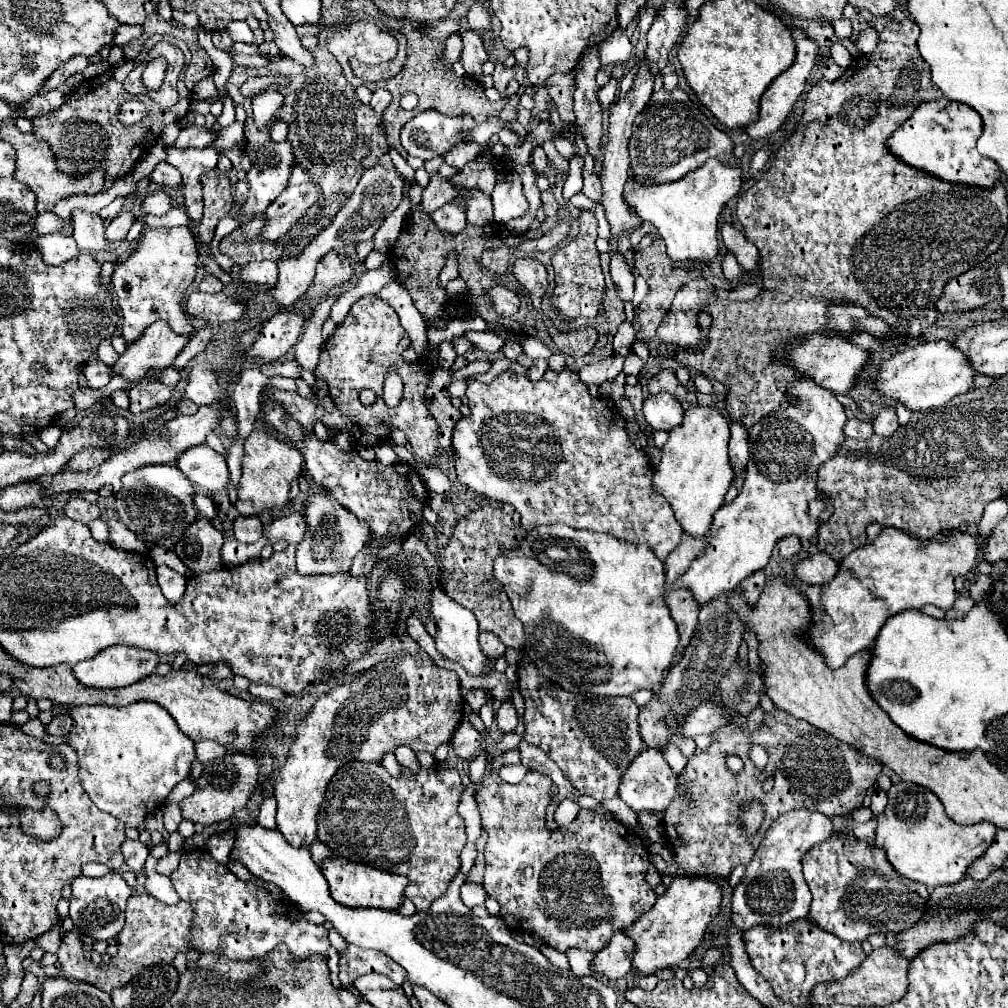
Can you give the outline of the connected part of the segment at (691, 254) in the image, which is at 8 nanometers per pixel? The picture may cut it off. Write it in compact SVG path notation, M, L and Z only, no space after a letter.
M708 160L696 172L684 176L678 182L662 184L662 186L640 186L632 180L632 172L628 172L630 180L624 186L624 200L634 206L636 214L642 220L648 220L658 228L662 236L668 256L676 262L696 260L710 264L718 256L718 218L728 200L740 190L742 178L738 168L728 168L718 160Z

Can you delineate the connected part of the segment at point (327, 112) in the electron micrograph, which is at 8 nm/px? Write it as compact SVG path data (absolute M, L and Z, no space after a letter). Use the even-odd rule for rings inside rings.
M330 26L320 32L320 36L318 36L320 44L312 52L314 60L316 60L316 64L312 68L304 68L302 64L296 64L294 60L288 60L286 56L279 54L270 59L268 66L253 68L235 65L234 72L228 80L228 92L234 100L234 104L248 110L248 118L246 118L246 126L244 126L246 128L246 154L250 156L250 162L254 162L256 150L260 146L264 146L268 138L266 138L266 132L258 132L256 126L252 124L250 96L244 96L240 92L240 86L246 82L248 76L268 76L278 73L276 76L288 78L286 86L272 84L274 86L272 90L282 92L286 98L286 106L280 116L286 124L290 124L288 140L294 150L294 164L302 166L310 174L310 180L320 188L322 200L326 202L320 208L316 220L312 220L312 224L318 228L326 228L328 224L332 224L332 218L336 216L336 212L346 204L348 196L352 196L356 178L362 176L362 158L368 154L368 148L364 146L364 138L370 138L372 144L388 144L384 134L380 132L382 116L358 100L354 88L344 78L340 62L328 52L326 42L336 30L338 28ZM350 166L356 168L354 176L348 174Z

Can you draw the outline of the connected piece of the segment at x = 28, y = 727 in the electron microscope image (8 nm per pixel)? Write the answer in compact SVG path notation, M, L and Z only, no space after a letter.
M38 718L28 720L28 722L22 726L22 730L24 730L28 736L32 736L32 738L40 738L40 740L44 740L44 738L48 736L48 726L42 724Z

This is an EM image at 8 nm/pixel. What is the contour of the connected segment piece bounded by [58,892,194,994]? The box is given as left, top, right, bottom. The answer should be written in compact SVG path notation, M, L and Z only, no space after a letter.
M134 892L126 904L126 924L118 936L118 954L110 958L108 964L100 962L94 964L92 960L84 958L84 942L80 940L80 932L74 928L62 936L62 944L58 950L58 960L62 964L60 976L88 982L98 986L104 992L112 992L132 980L142 968L152 964L170 964L178 952L190 954L194 948L188 944L192 932L192 906L188 902L178 902L176 906L168 906L146 892Z

